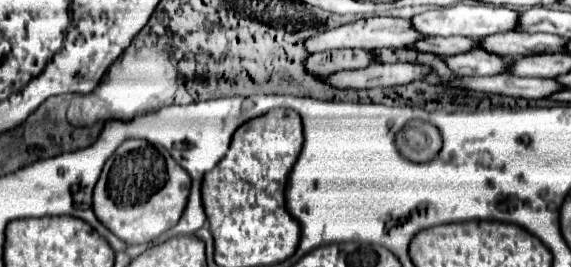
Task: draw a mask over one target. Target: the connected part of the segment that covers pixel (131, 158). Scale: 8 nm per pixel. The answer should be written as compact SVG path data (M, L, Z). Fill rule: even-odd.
M126 140L108 158L94 186L94 214L126 244L146 244L178 224L190 194L190 176L162 146Z

